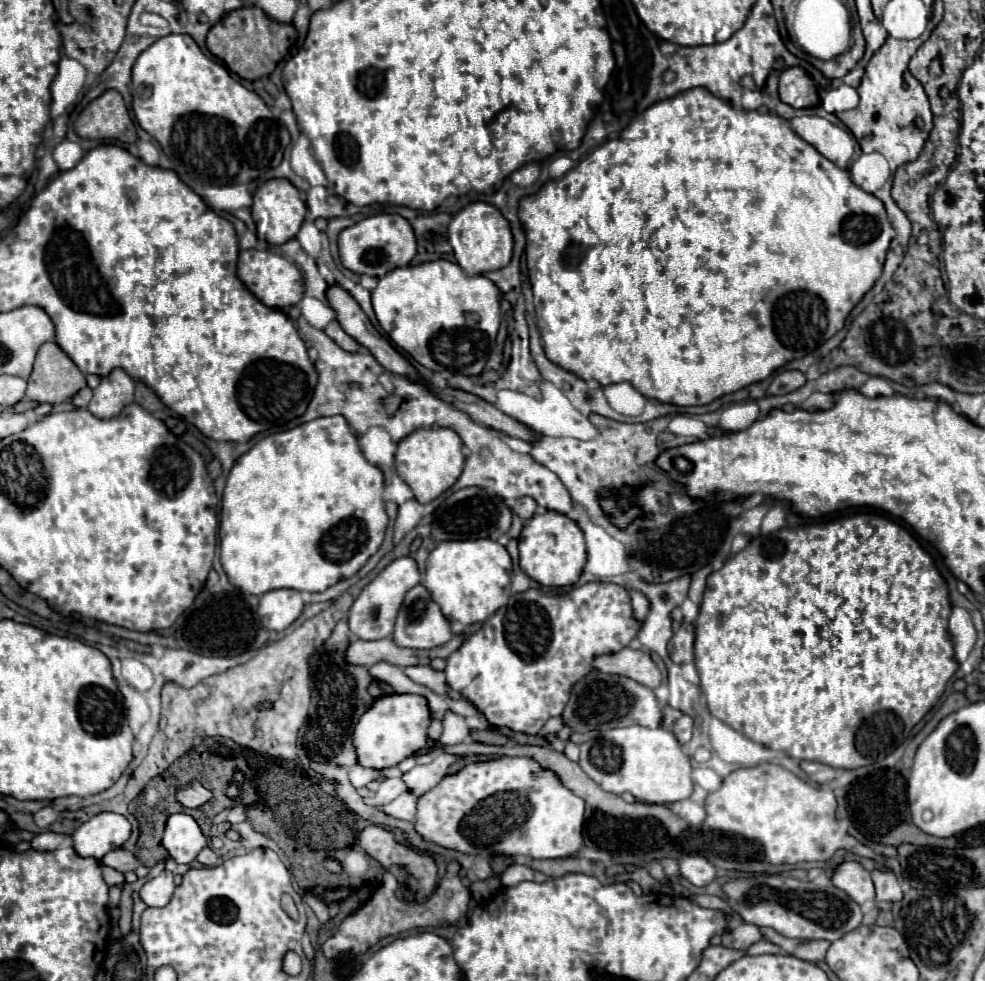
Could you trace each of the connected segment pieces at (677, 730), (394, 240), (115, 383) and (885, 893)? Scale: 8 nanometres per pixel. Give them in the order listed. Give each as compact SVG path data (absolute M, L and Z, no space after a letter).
M690 716L678 718L678 720L674 722L674 726L672 726L672 732L674 732L674 736L678 738L680 744L688 744L688 740L690 740L690 736L692 736L692 718L690 718Z
M378 214L344 230L338 238L338 248L340 260L348 270L382 278L386 272L406 266L416 256L416 236L410 222L400 214Z
M112 370L112 374L100 380L100 386L94 390L94 396L88 404L88 410L96 418L114 418L122 412L124 406L134 402L134 380L124 370Z
M872 870L872 880L876 886L876 900L888 900L888 902L900 902L904 898L902 888L894 876L892 870Z

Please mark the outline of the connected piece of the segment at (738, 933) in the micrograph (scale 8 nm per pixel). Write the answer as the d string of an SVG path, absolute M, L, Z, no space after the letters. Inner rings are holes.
M738 924L734 930L728 932L728 936L732 938L734 934L734 942L730 942L730 946L738 948L738 950L746 950L748 946L752 946L754 942L762 940L762 932L758 926L752 926L752 924Z

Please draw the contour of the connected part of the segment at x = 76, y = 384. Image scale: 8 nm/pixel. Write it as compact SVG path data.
M56 342L40 346L26 396L34 402L62 404L82 388L86 388L86 378L62 348Z

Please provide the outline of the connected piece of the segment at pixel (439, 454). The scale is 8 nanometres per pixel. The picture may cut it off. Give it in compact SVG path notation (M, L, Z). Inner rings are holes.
M422 428L412 432L408 438L398 442L396 450L396 472L412 488L418 502L432 502L442 492L446 492L462 474L464 454L462 440L450 428Z

